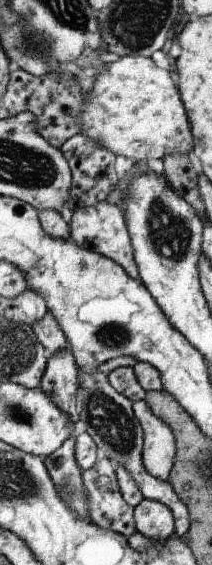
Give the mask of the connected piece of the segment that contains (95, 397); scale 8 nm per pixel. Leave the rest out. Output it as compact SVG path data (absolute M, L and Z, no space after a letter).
M115 357L109 359L107 363L93 369L92 371L80 370L80 387L76 396L77 411L80 416L80 426L98 446L101 455L111 459L113 464L122 465L130 474L133 481L137 483L141 495L144 499L157 501L165 504L173 515L173 525L175 536L182 537L190 524L188 508L177 496L171 483L151 476L142 463L142 442L144 432L141 423L134 416L132 411L133 403L125 395L116 395L116 390L108 381L108 374L117 367L134 365L136 360L133 357Z

